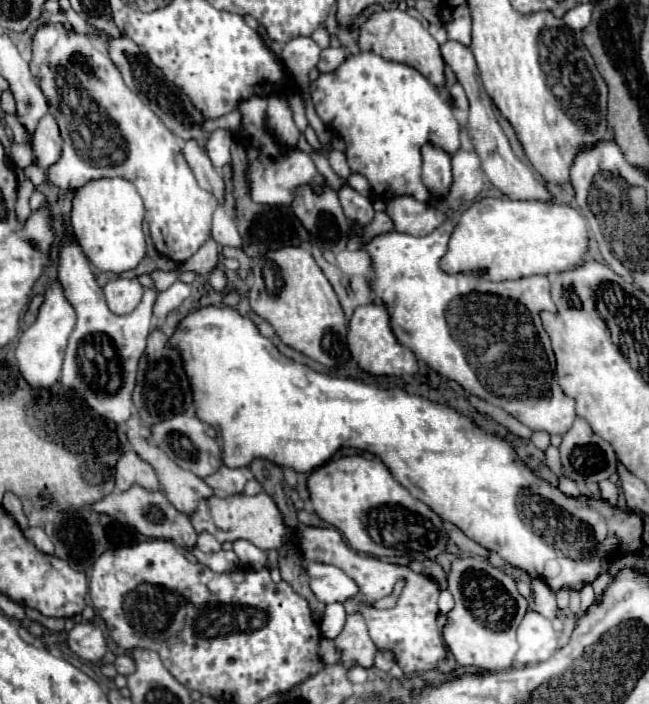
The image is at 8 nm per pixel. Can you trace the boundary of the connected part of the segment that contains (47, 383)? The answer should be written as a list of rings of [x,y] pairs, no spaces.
[[[53,281],[45,289],[45,301],[37,311],[35,323],[31,323],[19,337],[17,343],[17,365],[25,381],[33,387],[47,389],[61,377],[61,365],[63,365],[63,353],[67,347],[67,339],[75,327],[75,309],[67,301],[63,287],[59,281]]]

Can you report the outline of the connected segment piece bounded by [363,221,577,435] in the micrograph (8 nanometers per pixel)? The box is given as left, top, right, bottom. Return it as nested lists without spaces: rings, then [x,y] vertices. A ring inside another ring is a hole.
[[[445,221],[439,229],[423,237],[389,231],[363,245],[375,273],[371,289],[383,301],[383,307],[389,313],[393,335],[441,377],[459,383],[467,393],[491,405],[499,405],[529,429],[547,431],[551,435],[565,433],[577,417],[575,401],[571,401],[571,397],[567,397],[557,383],[555,355],[539,319],[541,309],[555,311],[555,303],[549,295],[549,279],[543,275],[531,275],[515,281],[491,283],[463,273],[447,275],[441,271],[439,259],[447,251],[451,231],[453,225]]]

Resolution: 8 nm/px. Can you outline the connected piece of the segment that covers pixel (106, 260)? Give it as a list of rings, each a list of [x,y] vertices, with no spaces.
[[[103,177],[85,183],[75,189],[71,201],[71,227],[83,247],[87,259],[99,271],[123,273],[135,269],[145,257],[145,233],[143,233],[143,201],[131,185],[131,181],[121,177]]]

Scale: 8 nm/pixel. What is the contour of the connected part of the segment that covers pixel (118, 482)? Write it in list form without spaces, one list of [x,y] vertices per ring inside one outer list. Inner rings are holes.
[[[123,451],[115,465],[115,491],[129,489],[131,485],[143,485],[145,489],[159,489],[155,471],[135,451]]]

